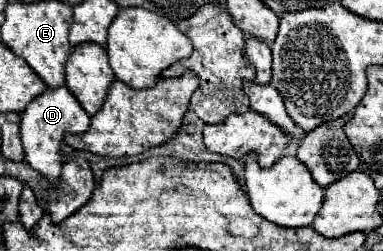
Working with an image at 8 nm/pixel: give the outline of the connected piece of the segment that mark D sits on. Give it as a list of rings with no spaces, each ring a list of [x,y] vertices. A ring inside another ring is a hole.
[[[66,86],[48,88],[38,98],[34,98],[26,110],[20,114],[20,136],[24,146],[24,160],[38,170],[40,174],[52,178],[52,182],[58,182],[60,170],[62,170],[62,156],[60,156],[60,142],[66,134],[82,134],[90,126],[90,116],[86,110],[78,104],[74,94]]]

